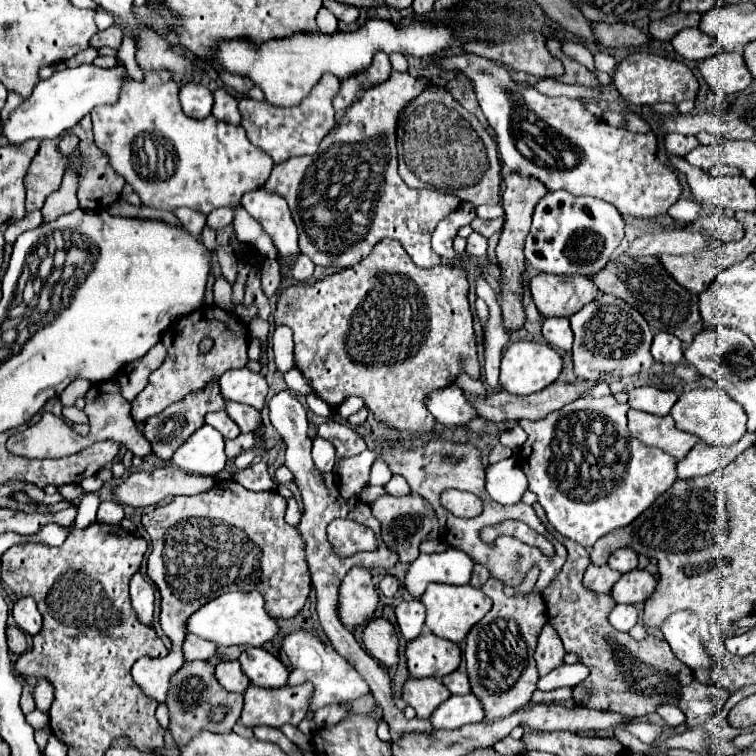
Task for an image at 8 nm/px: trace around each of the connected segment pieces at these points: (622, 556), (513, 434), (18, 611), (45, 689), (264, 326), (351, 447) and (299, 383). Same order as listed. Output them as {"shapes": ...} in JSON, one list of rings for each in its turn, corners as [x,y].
{"shapes":[[[[618,548],[616,552],[610,554],[610,560],[608,560],[608,566],[612,570],[618,570],[618,572],[630,572],[638,566],[638,554],[632,550],[632,548]]],[[[517,425],[511,430],[507,430],[502,433],[499,441],[503,446],[509,447],[516,451],[522,447],[522,444],[524,444],[526,439],[527,434],[519,425]]],[[[20,598],[12,608],[12,616],[14,616],[16,624],[30,636],[38,634],[42,628],[42,616],[32,598]]],[[[38,680],[38,686],[34,690],[34,700],[38,710],[48,710],[52,704],[52,686],[46,680]]],[[[256,318],[256,320],[252,320],[252,324],[250,324],[250,334],[252,336],[256,336],[260,342],[264,342],[264,346],[266,346],[266,334],[268,334],[268,322],[266,320],[260,320],[260,318]]],[[[328,420],[318,428],[318,434],[324,436],[326,440],[330,440],[336,446],[336,454],[338,458],[350,458],[350,456],[358,456],[360,452],[366,450],[366,442],[362,436],[358,436],[352,428],[336,422],[336,420]]],[[[294,368],[294,370],[286,372],[286,374],[284,374],[284,378],[286,378],[288,388],[290,388],[290,390],[294,390],[294,392],[300,392],[300,394],[304,394],[304,396],[308,396],[308,394],[312,394],[312,392],[314,392],[314,390],[312,390],[312,386],[310,386],[310,382],[302,376],[302,372],[300,372],[298,368]]]]}

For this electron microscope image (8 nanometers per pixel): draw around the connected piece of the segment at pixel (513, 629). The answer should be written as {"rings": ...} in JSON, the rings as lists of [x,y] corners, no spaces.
{"rings":[[[488,578],[480,590],[494,600],[492,610],[466,636],[466,664],[472,692],[480,698],[486,710],[486,722],[504,718],[510,712],[524,708],[536,690],[538,672],[534,662],[536,640],[546,624],[546,604],[538,592],[524,596],[506,596],[504,582]]]}

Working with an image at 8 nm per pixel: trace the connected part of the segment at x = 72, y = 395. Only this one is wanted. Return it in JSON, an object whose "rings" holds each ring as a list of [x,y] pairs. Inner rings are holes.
{"rings":[[[74,380],[62,394],[60,394],[60,402],[62,406],[74,406],[74,402],[84,396],[88,392],[92,384],[88,384],[88,380]]]}

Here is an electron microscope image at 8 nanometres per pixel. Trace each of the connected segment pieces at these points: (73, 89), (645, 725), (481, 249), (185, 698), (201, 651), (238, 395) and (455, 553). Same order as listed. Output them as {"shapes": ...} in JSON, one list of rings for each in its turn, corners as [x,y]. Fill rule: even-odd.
{"shapes":[[[[84,64],[78,68],[58,70],[52,78],[40,80],[40,84],[34,88],[32,96],[26,98],[16,110],[12,110],[6,120],[2,120],[2,136],[12,146],[20,146],[32,138],[36,138],[36,140],[56,138],[64,130],[70,130],[74,124],[78,124],[80,118],[90,114],[92,108],[114,102],[116,96],[120,94],[124,76],[128,76],[128,74],[126,74],[126,68],[122,68],[122,66],[104,70],[104,68],[98,68],[92,64]]],[[[636,720],[636,722],[628,722],[624,726],[624,730],[628,730],[630,734],[634,734],[636,738],[640,738],[644,744],[652,744],[656,738],[660,738],[662,734],[662,726],[660,724],[652,724],[648,720]]],[[[472,232],[468,238],[466,238],[466,252],[472,254],[472,256],[486,256],[486,250],[488,250],[488,240],[478,234],[478,232]]],[[[184,662],[180,672],[172,678],[172,688],[168,690],[166,706],[170,710],[170,732],[176,740],[176,744],[184,746],[194,736],[198,736],[202,730],[210,730],[216,734],[232,732],[232,726],[236,724],[236,720],[240,718],[240,712],[242,712],[242,694],[220,688],[220,684],[214,676],[214,666],[210,662]],[[216,704],[228,704],[228,708],[230,708],[224,722],[220,722],[220,724],[212,724],[208,720],[208,712]]],[[[188,634],[182,648],[184,648],[186,660],[208,660],[216,654],[216,644],[208,642],[196,634]]],[[[250,368],[228,370],[220,376],[218,382],[220,382],[224,400],[242,402],[256,410],[264,408],[266,394],[268,394],[268,382],[260,372],[252,372]]],[[[448,548],[440,554],[420,554],[406,572],[404,588],[414,596],[414,600],[420,600],[426,584],[430,582],[442,582],[442,584],[468,584],[472,576],[472,558],[456,548]]]]}

